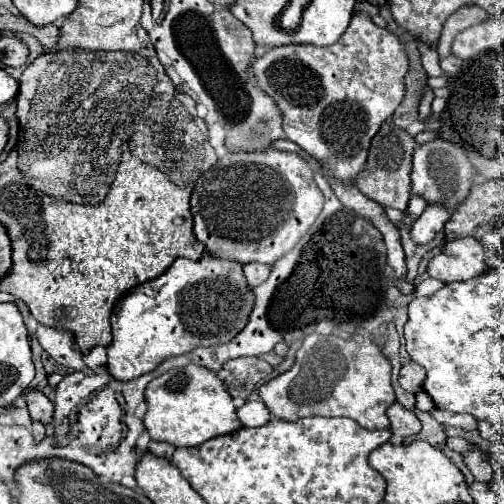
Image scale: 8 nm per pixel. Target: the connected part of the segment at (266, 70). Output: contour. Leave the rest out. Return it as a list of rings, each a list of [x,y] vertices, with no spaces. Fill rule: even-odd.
[[[355,10],[347,32],[335,44],[277,46],[267,50],[261,58],[257,58],[251,64],[249,72],[255,78],[255,84],[261,86],[265,92],[269,92],[273,100],[277,100],[283,112],[285,136],[299,148],[303,148],[309,156],[313,156],[327,178],[337,178],[343,184],[357,186],[357,178],[365,170],[371,138],[377,134],[381,124],[397,110],[397,106],[405,98],[405,76],[409,72],[409,54],[405,50],[405,42],[397,34],[389,32],[387,28],[375,26],[371,14]]]

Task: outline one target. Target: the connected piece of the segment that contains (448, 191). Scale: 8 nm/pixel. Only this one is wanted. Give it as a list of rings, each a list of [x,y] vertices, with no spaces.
[[[435,138],[433,142],[427,142],[427,144],[415,148],[413,170],[411,170],[413,192],[421,194],[431,204],[445,204],[445,206],[449,206],[449,210],[455,210],[455,204],[459,200],[465,200],[465,196],[469,194],[473,176],[475,176],[473,166],[469,164],[463,150],[453,142]]]

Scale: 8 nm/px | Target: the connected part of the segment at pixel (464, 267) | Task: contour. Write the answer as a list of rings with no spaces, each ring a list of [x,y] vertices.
[[[459,238],[443,246],[441,254],[429,260],[427,272],[441,282],[469,280],[487,270],[483,246],[475,238]]]

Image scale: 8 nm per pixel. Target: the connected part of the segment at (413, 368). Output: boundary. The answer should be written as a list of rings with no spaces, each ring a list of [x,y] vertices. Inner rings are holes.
[[[407,362],[401,372],[399,372],[399,384],[407,390],[407,392],[421,392],[423,384],[425,384],[425,370],[419,364]]]

